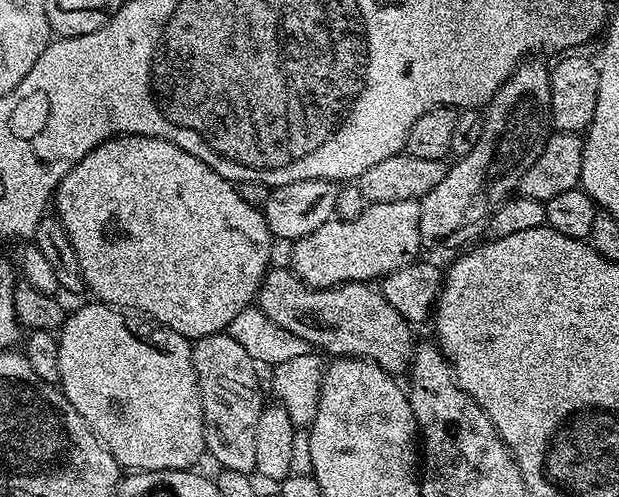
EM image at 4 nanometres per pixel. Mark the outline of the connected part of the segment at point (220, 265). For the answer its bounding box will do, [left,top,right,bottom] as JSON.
[55,135,275,339]

